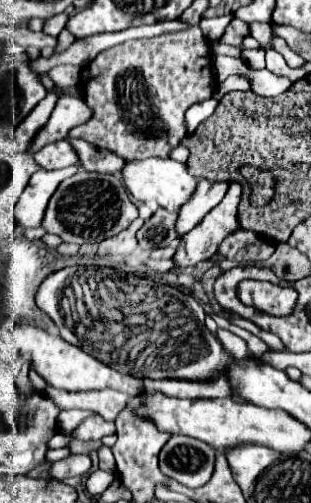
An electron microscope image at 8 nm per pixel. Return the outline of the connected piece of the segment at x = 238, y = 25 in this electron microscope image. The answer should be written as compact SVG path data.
M235 20L227 26L223 38L219 42L225 42L225 44L231 44L231 46L241 46L241 38L249 34L249 28L243 20Z

